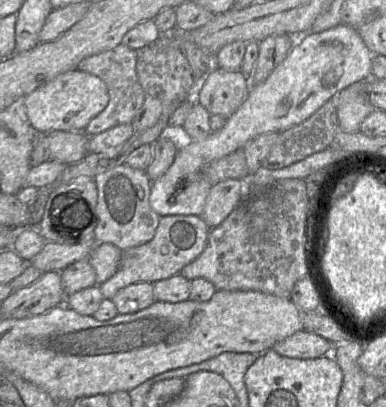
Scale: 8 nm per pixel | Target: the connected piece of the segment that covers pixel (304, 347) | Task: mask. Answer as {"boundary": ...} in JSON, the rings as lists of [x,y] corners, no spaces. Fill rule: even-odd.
{"boundary":[[[300,330],[276,343],[272,350],[288,358],[312,359],[331,355],[335,345],[320,335]]]}

